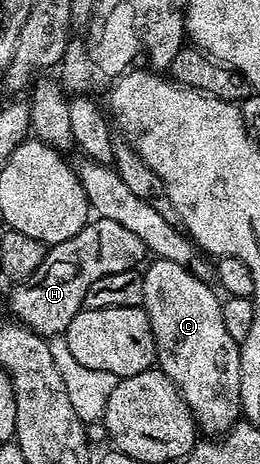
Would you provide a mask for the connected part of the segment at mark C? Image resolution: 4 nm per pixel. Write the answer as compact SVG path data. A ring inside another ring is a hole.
M162 257L150 260L144 266L141 273L143 279L143 306L146 315L151 323L151 331L153 332L153 344L155 346L155 361L162 373L165 373L175 383L175 387L183 395L183 399L187 403L189 410L193 412L193 420L197 422L198 430L206 438L213 439L218 435L225 435L229 428L236 425L239 418L242 416L241 411L241 346L235 339L231 339L231 335L227 332L227 327L223 324L223 311L221 310L221 301L219 297L209 290L210 286L206 282L197 278L190 269L184 269L179 263L171 263L171 259L163 259Z

